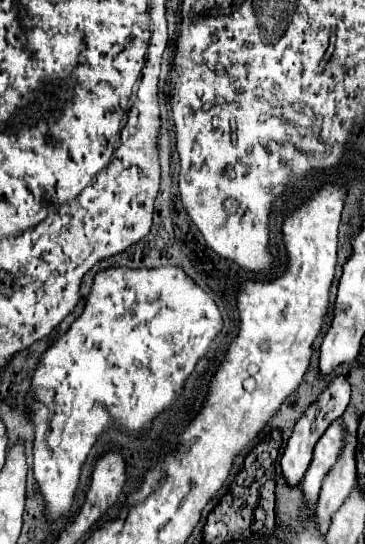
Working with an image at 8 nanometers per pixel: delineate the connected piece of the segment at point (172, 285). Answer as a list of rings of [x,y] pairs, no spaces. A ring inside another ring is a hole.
[[[172,265],[172,267],[158,267],[158,269],[106,269],[106,271],[100,271],[94,277],[92,293],[88,297],[84,313],[70,325],[70,329],[66,331],[64,337],[60,337],[52,347],[46,349],[46,353],[40,359],[40,365],[38,365],[34,377],[32,377],[32,395],[36,395],[38,399],[26,399],[26,403],[32,407],[32,423],[34,423],[34,431],[36,431],[36,437],[34,437],[34,477],[36,477],[40,491],[46,499],[46,511],[44,513],[46,513],[48,519],[56,519],[70,509],[76,487],[78,487],[80,469],[82,469],[86,455],[92,449],[96,437],[104,429],[108,429],[112,423],[118,423],[130,435],[140,437],[150,427],[152,419],[158,413],[162,413],[164,409],[168,409],[176,401],[176,397],[182,393],[186,377],[194,371],[198,359],[206,355],[212,339],[220,333],[220,329],[222,329],[222,317],[220,317],[216,303],[180,267]]]

